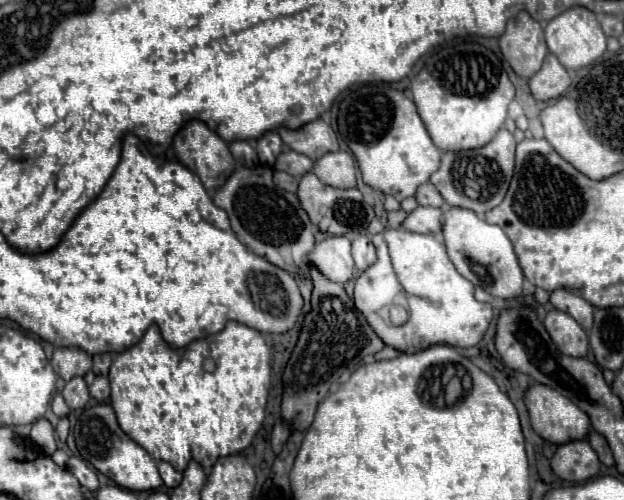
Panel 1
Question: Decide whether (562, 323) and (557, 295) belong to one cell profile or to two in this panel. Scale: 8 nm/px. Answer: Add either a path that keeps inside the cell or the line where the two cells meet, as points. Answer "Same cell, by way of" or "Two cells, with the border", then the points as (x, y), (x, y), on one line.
Two cells, with the border (551, 308), (560, 310), (560, 312), (566, 312), (588, 332)

